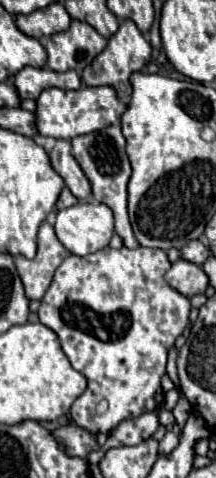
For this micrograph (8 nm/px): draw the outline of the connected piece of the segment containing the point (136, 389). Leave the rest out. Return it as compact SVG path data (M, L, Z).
M125 246L121 250L103 248L97 252L95 262L91 256L81 258L71 254L57 268L49 290L41 298L41 308L37 312L39 320L59 336L71 366L87 378L87 388L73 402L69 418L93 434L109 434L121 420L141 416L163 404L161 376L165 374L167 352L185 330L191 310L189 298L181 296L165 282L163 276L169 266L171 262L167 260L165 250L145 246L135 250Z

